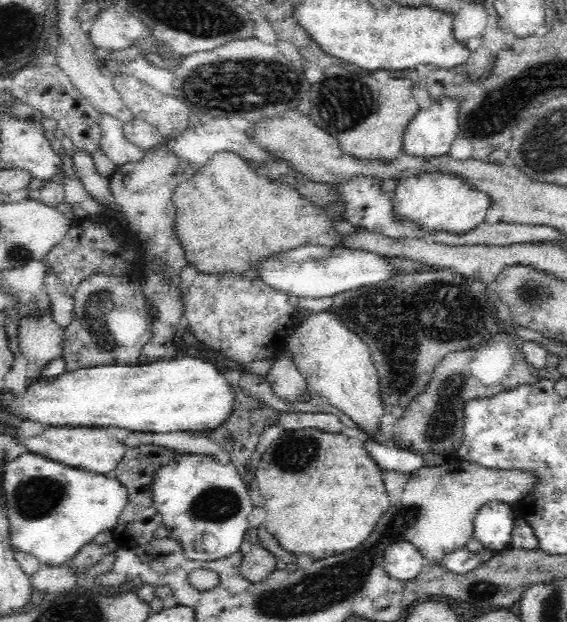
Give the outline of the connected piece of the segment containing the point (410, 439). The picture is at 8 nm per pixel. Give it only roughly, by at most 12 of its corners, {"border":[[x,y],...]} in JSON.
{"border":[[519,336],[495,384],[471,372],[477,348],[446,354],[394,424],[399,450],[446,456],[464,437],[464,408],[541,378]]}

